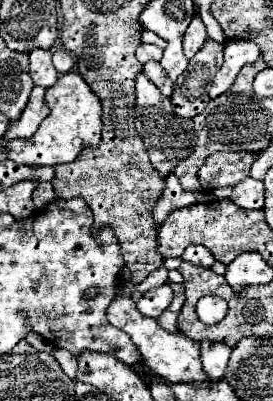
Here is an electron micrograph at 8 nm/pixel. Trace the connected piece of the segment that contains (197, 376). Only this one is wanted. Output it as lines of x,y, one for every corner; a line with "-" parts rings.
116,297
110,303
108,321
112,325
116,325
118,329
122,329
124,333
128,333
132,343
142,353
144,365
152,373
156,373
156,375
172,381
172,383
188,381
188,383
194,383
194,385
204,385
208,381
208,377
206,377
206,373
202,371
202,365
200,365
200,343
194,341
194,339
186,339
186,335
168,333
166,329
158,327
158,321
152,319
152,317
144,317
136,309
136,303
130,297

